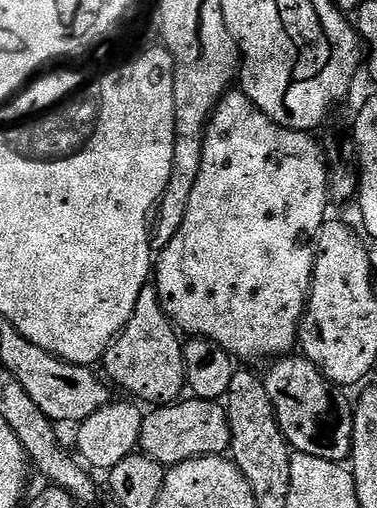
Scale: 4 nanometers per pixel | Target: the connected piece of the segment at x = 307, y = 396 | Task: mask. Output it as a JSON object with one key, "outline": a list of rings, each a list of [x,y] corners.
{"outline":[[[284,355],[268,365],[271,366],[267,373],[262,374],[263,386],[269,391],[275,418],[287,444],[294,452],[314,455],[316,459],[346,462],[353,447],[352,398],[347,398],[340,386],[327,380],[325,374],[302,355]]]}

